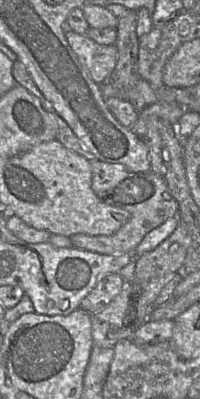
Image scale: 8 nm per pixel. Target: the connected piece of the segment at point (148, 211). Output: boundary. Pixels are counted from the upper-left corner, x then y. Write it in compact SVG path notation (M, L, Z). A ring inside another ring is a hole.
M90 161L92 172L92 190L95 195L111 206L119 207L129 213L129 218L111 235L75 234L70 236L72 247L99 254L120 256L133 253L144 236L178 214L178 204L171 194L163 176L149 172L133 172L122 164Z

